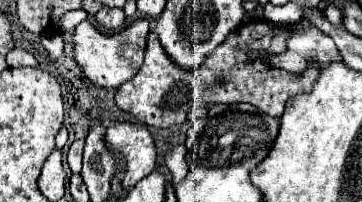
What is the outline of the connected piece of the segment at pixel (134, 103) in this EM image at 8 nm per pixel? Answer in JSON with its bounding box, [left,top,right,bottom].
[114,18,320,128]

